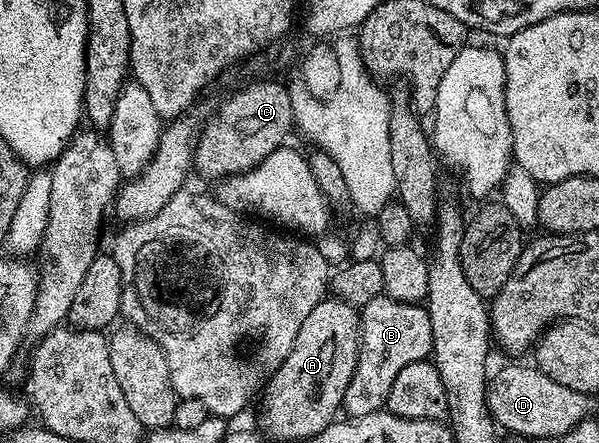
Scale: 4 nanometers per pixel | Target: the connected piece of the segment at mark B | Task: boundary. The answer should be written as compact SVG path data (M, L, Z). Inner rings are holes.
M388 296L370 298L359 310L357 363L351 380L345 389L344 409L350 415L356 416L384 407L391 392L391 384L395 384L395 376L399 371L408 362L428 359L432 353L431 320L429 319L429 311L424 305L415 302L400 302Z

